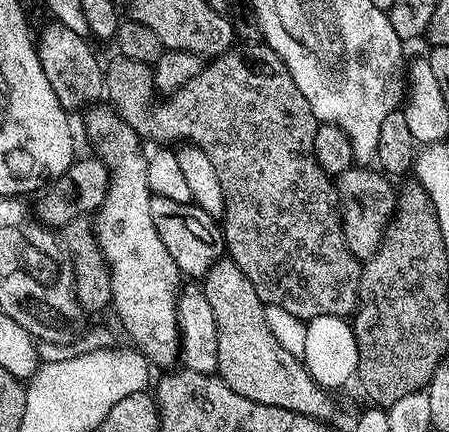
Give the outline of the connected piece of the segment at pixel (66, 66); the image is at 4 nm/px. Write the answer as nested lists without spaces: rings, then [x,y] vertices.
[[[57,22],[50,25],[36,40],[40,66],[44,66],[44,75],[47,76],[52,90],[56,90],[56,98],[60,98],[60,106],[67,110],[85,109],[95,102],[101,101],[104,96],[104,68],[98,64],[98,56],[90,49],[91,41],[87,37],[76,34],[76,30],[68,30],[68,26]]]

